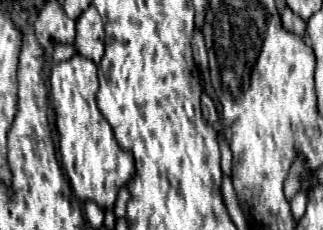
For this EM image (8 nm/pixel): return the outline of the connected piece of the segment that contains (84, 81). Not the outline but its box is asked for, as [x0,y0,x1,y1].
[50,54,134,210]

